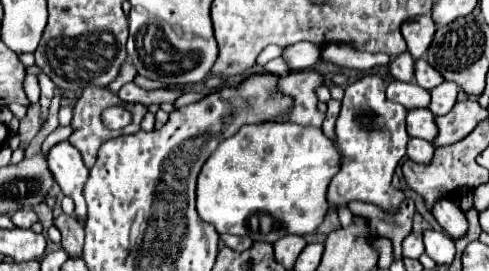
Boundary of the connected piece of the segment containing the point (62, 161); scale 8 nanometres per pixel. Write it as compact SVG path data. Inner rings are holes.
M68 140L52 146L48 152L48 164L54 172L62 192L70 196L76 204L76 216L86 218L86 202L84 202L84 182L88 180L90 170L84 166L80 152L72 148Z

